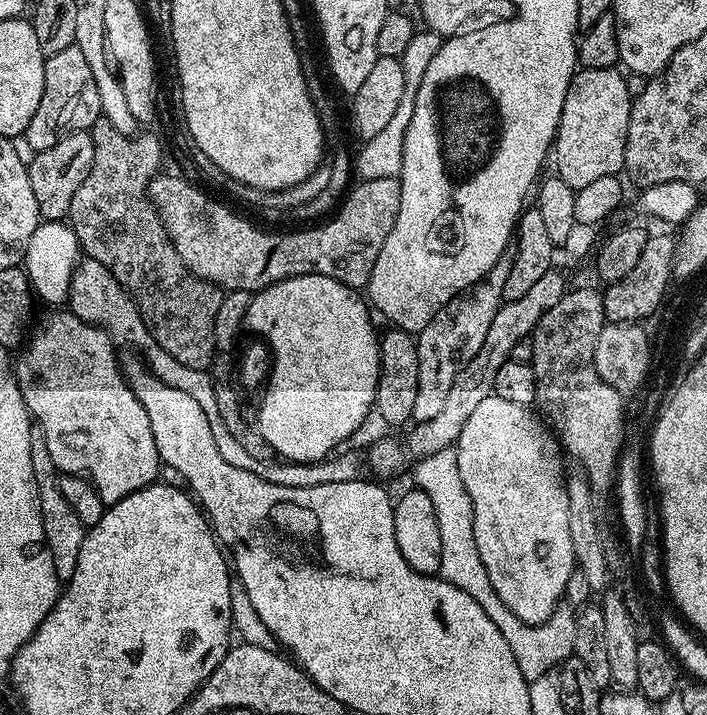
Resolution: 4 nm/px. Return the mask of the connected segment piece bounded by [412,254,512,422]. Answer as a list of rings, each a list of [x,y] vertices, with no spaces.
[[[511,255],[505,256],[476,284],[471,284],[465,292],[460,292],[438,315],[416,336],[418,350],[418,399],[414,402],[412,420],[419,422],[435,418],[446,406],[450,390],[460,377],[460,371],[467,366],[470,358],[482,350],[490,322],[498,314],[500,305],[505,303],[506,278],[512,265]]]

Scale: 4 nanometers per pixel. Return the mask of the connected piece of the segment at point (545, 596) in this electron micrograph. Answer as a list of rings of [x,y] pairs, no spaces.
[[[494,394],[482,398],[481,404],[474,409],[474,414],[470,414],[466,426],[462,426],[462,434],[456,440],[454,447],[458,454],[458,474],[462,474],[462,486],[466,486],[466,494],[470,494],[470,502],[472,503],[474,542],[478,546],[482,566],[486,566],[490,586],[494,586],[498,598],[522,623],[541,625],[562,604],[565,599],[566,584],[577,567],[574,558],[574,542],[570,542],[570,502],[568,501],[568,482],[566,467],[564,468],[565,457],[562,455],[562,445],[554,435],[553,429],[535,411],[533,411],[534,413],[532,411],[533,409],[529,406],[517,406],[515,402],[506,402],[506,398],[498,398]]]

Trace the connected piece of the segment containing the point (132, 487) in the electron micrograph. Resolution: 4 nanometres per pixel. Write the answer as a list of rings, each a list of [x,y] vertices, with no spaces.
[[[56,310],[53,312],[56,313],[53,316],[46,317],[40,329],[33,336],[31,333],[27,337],[26,343],[19,349],[18,355],[20,357],[15,357],[14,360],[16,381],[22,392],[24,407],[29,417],[34,421],[35,427],[42,430],[42,434],[46,438],[46,450],[50,450],[50,458],[54,462],[56,471],[69,476],[84,476],[86,473],[87,479],[91,480],[93,486],[98,490],[98,498],[102,498],[104,505],[117,504],[122,498],[157,483],[161,463],[158,446],[154,446],[154,430],[150,430],[150,418],[146,418],[146,410],[142,410],[142,402],[138,402],[134,390],[130,390],[130,386],[125,382],[123,371],[118,370],[118,356],[116,360],[118,348],[107,331],[97,324],[86,323],[70,310]]]

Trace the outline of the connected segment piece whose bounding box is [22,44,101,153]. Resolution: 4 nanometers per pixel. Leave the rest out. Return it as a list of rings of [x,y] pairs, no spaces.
[[[71,44],[66,50],[47,57],[44,62],[46,82],[42,90],[42,102],[38,102],[38,111],[30,118],[30,126],[26,126],[22,137],[32,147],[33,153],[50,150],[54,142],[58,142],[71,132],[86,132],[94,121],[101,119],[98,102],[98,85],[94,82],[94,73],[82,50]]]

